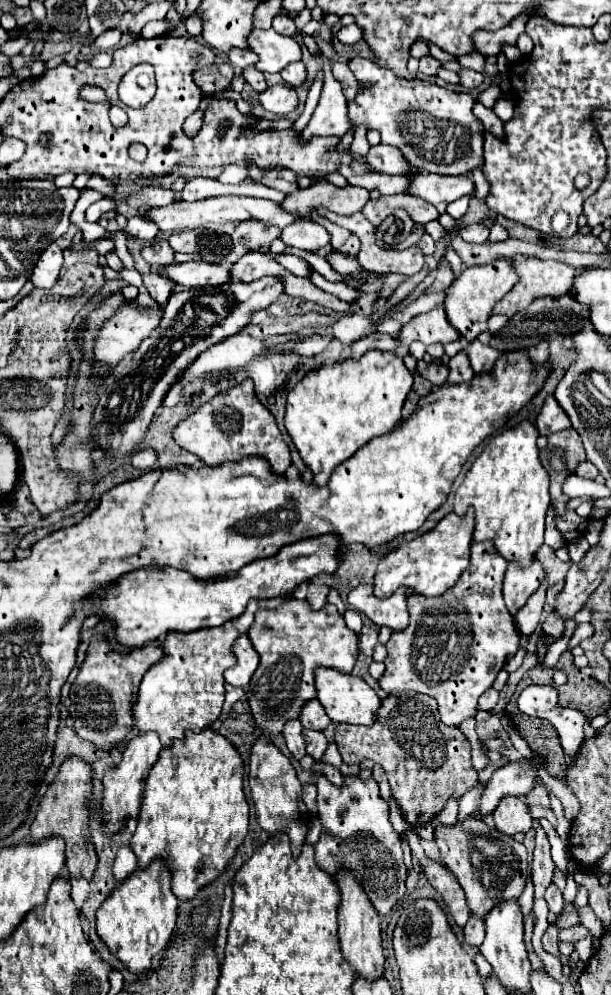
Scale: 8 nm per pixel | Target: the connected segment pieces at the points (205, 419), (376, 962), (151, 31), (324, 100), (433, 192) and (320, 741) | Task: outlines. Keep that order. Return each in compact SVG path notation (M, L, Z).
M250 379L218 393L214 399L198 407L190 417L178 423L172 435L182 449L190 451L212 467L218 467L224 461L242 461L244 457L266 459L270 471L276 475L284 475L284 471L290 467L288 445L282 439L274 415L256 399Z
M340 869L334 875L338 887L340 887L340 907L338 907L338 939L342 953L346 961L354 967L358 977L364 979L378 979L384 973L384 955L382 955L382 929L380 929L380 917L376 909L372 907L370 899L366 897L364 889L354 881L354 873L350 869Z
M162 19L162 21L150 21L142 29L142 37L144 39L152 39L152 37L158 37L158 35L164 35L166 29L168 29L168 21L166 19Z
M324 54L315 56L320 69L324 69L324 89L320 95L320 103L308 123L308 127L302 131L302 139L308 141L316 135L338 135L342 137L352 129L350 117L348 117L348 101L342 93L340 83L334 79L330 60Z
M414 175L410 177L410 193L416 197L422 197L426 201L430 201L440 213L446 213L448 203L464 197L464 195L474 195L474 181L468 177L444 177L444 175Z
M304 729L304 739L306 739L306 751L314 761L322 761L322 755L328 747L328 739L320 731L310 731Z

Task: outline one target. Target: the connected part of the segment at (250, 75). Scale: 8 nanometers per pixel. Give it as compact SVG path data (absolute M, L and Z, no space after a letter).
M248 67L248 69L244 69L244 77L246 77L246 81L250 83L250 87L252 87L254 91L258 91L258 93L262 93L262 91L268 87L264 75L262 75L256 67Z

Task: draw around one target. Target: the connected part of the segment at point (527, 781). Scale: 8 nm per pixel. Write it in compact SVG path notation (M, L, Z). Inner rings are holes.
M534 757L534 763L506 763L498 767L488 781L482 797L480 797L480 807L476 811L476 817L482 819L484 815L490 815L502 797L522 797L526 795L538 781L536 771L542 767L540 757Z

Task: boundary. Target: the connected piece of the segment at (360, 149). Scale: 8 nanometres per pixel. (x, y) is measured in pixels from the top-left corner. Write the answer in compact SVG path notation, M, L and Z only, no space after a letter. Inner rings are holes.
M361 125L356 128L355 134L354 134L354 139L352 142L352 145L350 147L350 150L353 153L360 154L362 156L365 156L369 149L370 145L366 139L366 133L368 129L365 125Z

